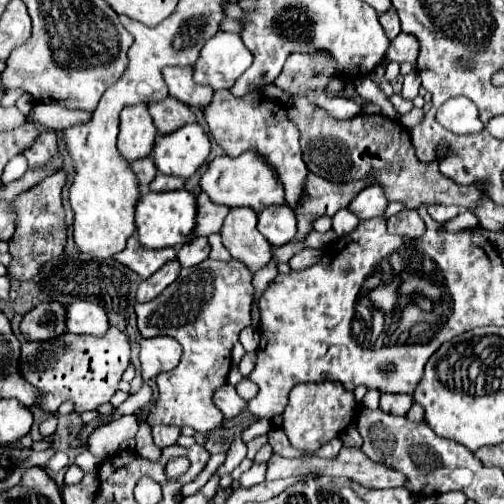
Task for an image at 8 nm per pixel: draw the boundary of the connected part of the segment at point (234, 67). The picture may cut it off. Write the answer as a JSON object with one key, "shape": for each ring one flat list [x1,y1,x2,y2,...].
{"shape":[[219,32,209,38,193,66,195,82,217,90,229,90,251,66,253,54,233,32]]}

